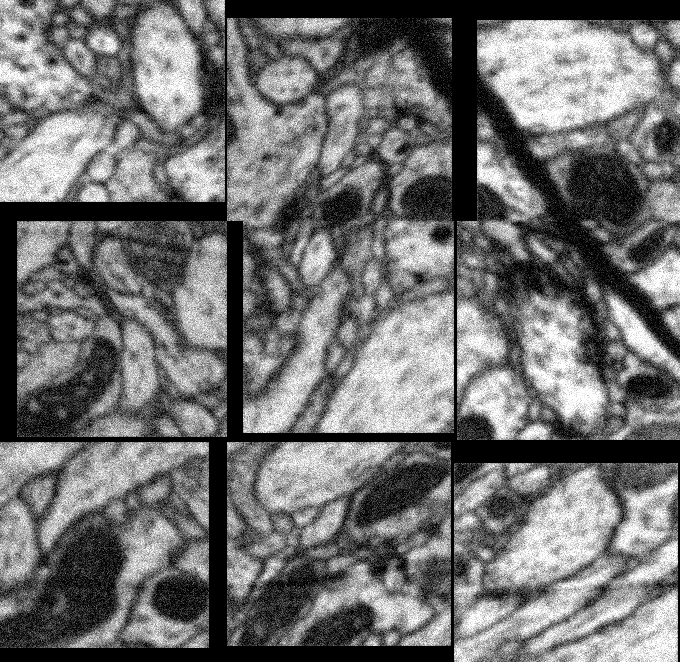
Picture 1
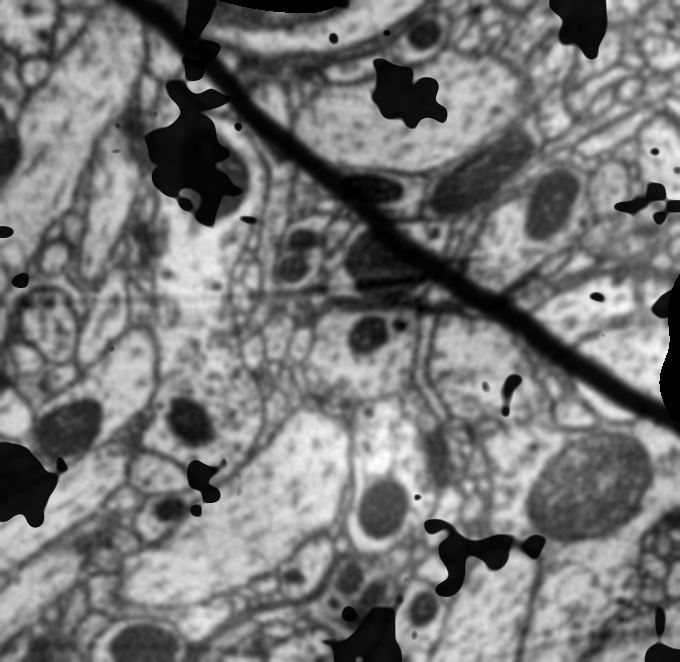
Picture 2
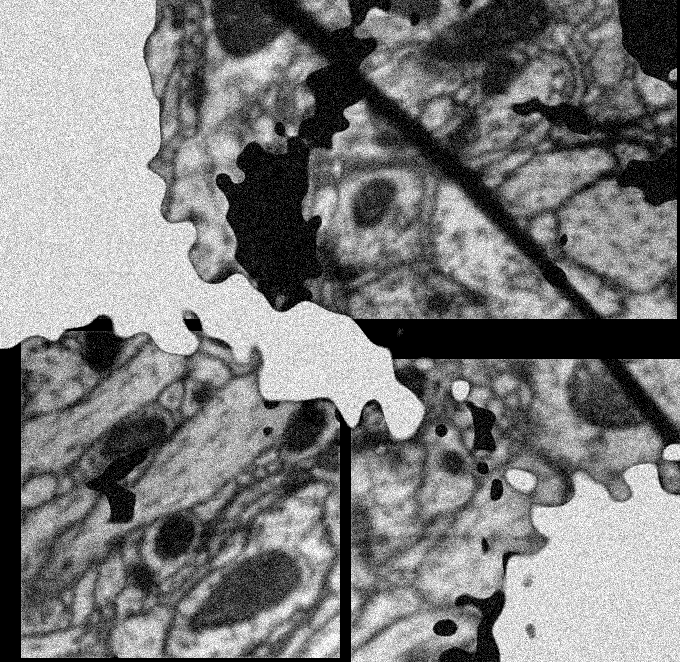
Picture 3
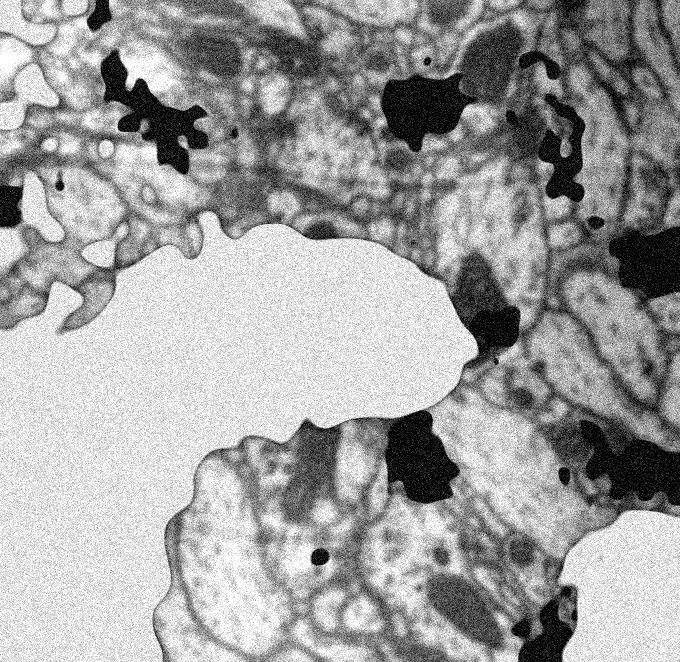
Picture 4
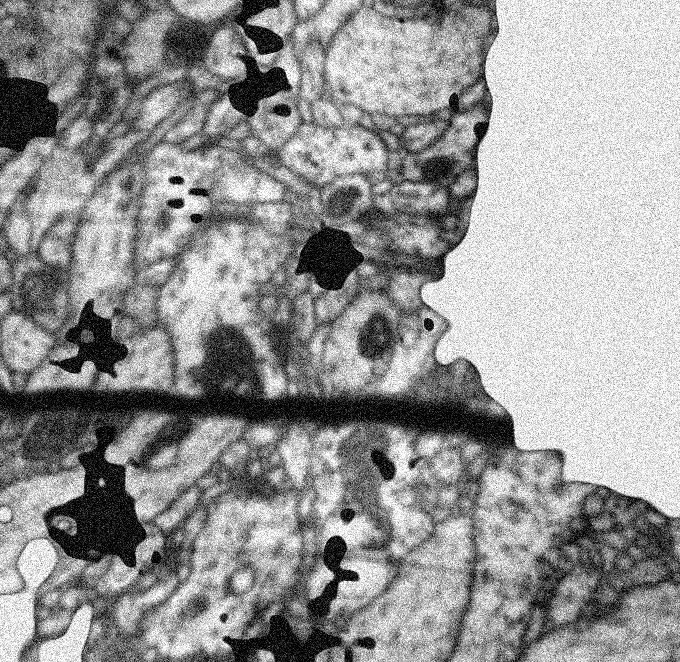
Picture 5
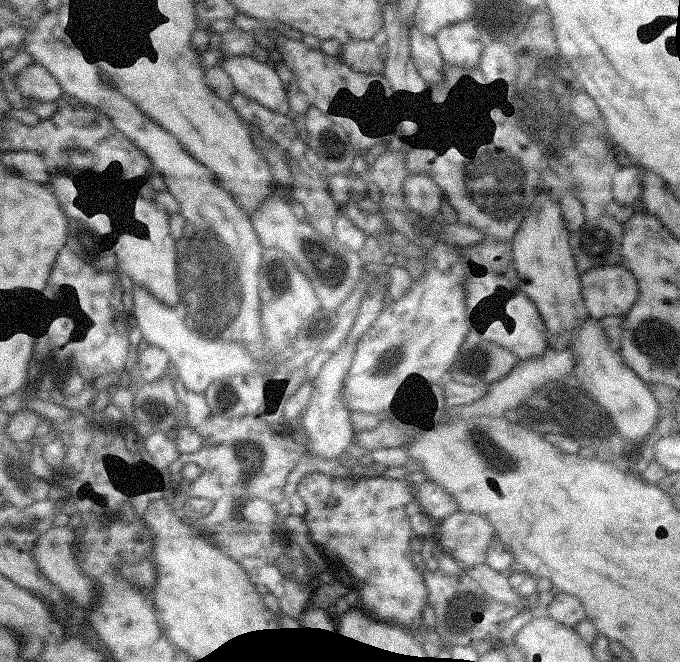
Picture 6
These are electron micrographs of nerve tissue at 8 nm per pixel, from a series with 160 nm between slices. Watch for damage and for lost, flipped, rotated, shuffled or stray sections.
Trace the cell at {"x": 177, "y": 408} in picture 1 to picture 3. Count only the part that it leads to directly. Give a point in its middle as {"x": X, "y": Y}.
{"x": 202, "y": 367}

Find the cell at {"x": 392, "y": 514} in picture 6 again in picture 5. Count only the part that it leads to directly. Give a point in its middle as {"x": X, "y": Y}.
{"x": 201, "y": 617}

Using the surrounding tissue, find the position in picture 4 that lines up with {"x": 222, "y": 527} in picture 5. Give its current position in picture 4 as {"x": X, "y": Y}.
{"x": 447, "y": 522}

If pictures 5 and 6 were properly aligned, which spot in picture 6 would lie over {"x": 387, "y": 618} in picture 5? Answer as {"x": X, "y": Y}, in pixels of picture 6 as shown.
{"x": 220, "y": 580}

